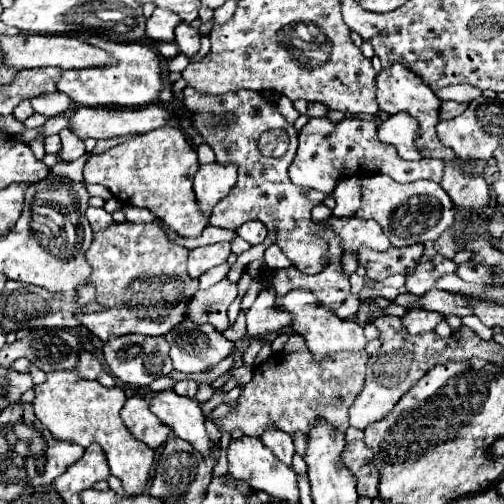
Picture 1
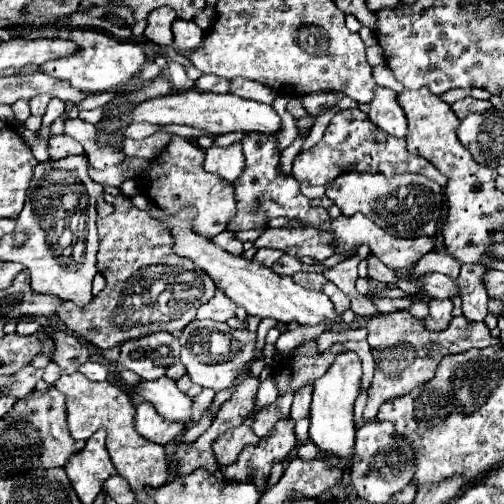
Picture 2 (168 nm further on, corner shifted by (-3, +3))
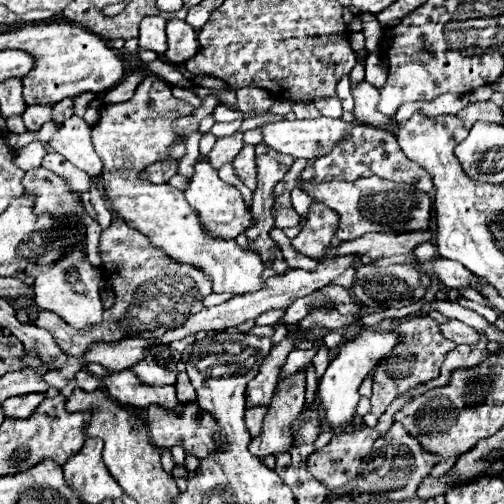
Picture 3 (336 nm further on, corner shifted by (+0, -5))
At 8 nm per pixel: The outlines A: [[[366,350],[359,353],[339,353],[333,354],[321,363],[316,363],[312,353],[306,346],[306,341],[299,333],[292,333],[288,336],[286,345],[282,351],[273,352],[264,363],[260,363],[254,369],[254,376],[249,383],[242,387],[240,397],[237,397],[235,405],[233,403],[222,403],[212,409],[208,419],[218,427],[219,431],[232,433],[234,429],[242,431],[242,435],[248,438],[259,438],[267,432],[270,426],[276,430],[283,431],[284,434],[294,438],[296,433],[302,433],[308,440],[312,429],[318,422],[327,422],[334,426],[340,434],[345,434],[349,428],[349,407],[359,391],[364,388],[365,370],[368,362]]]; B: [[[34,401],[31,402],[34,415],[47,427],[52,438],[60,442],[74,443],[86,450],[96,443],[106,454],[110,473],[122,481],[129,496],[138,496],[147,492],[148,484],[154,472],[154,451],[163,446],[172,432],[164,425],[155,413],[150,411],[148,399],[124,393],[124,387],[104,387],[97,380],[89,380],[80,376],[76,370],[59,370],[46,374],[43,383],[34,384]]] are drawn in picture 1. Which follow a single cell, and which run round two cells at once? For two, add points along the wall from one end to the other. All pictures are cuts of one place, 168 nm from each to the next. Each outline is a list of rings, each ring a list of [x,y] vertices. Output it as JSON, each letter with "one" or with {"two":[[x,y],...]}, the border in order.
{"A":"one","B":{"two":[[128,394],[119,410],[119,417],[123,425],[138,440],[145,442],[155,449]]}}

